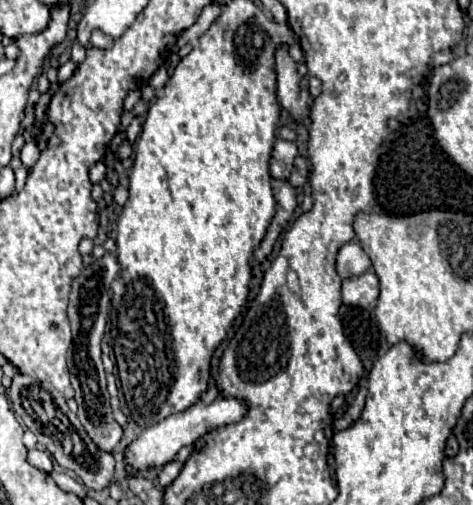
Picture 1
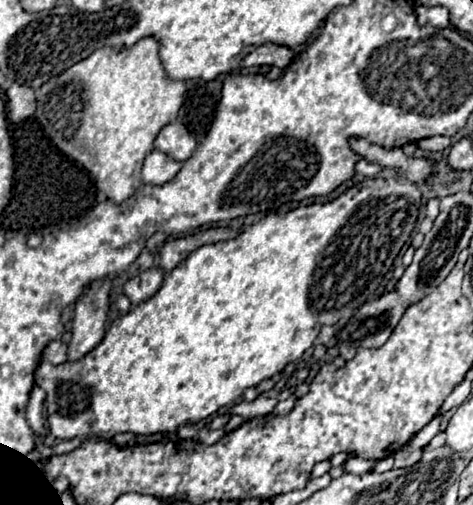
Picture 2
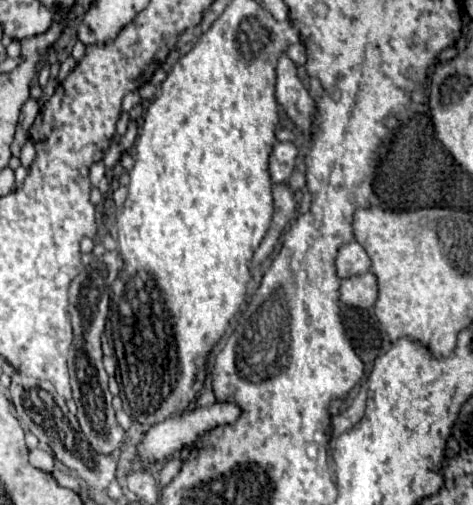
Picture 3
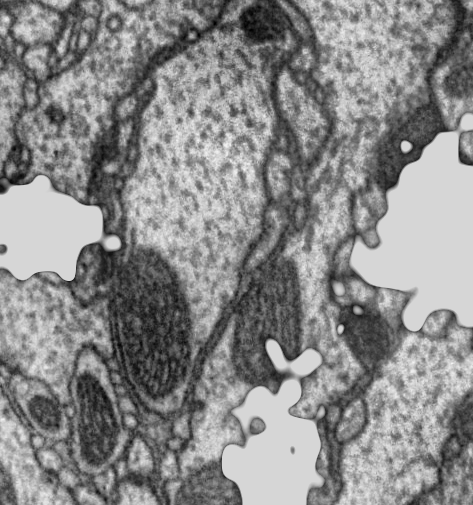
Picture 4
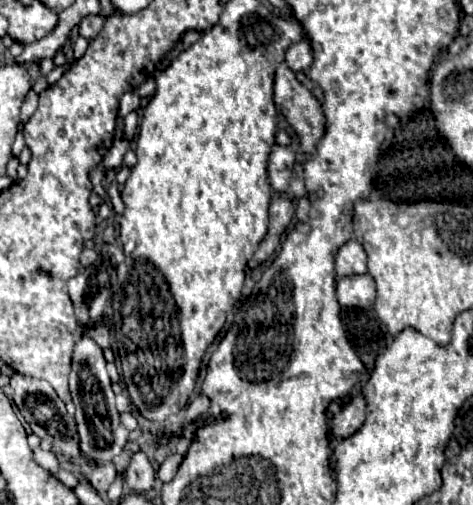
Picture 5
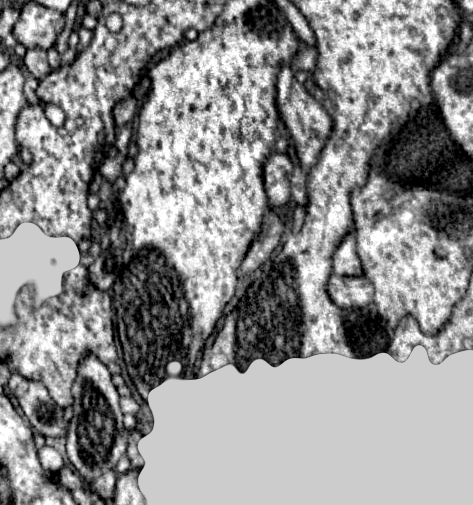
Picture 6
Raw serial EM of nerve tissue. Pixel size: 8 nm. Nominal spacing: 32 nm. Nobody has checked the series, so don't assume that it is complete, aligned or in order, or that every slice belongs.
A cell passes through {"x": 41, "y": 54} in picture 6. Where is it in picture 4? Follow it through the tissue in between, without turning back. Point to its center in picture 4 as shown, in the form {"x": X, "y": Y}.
{"x": 37, "y": 59}

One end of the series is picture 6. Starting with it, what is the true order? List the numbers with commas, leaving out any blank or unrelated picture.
6, 4, 5, 2, 3, 1

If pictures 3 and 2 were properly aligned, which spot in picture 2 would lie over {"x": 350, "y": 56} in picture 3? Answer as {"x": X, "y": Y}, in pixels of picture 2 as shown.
{"x": 19, "y": 316}

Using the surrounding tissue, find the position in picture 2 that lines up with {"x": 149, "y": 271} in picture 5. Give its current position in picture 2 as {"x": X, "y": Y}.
{"x": 312, "y": 300}

